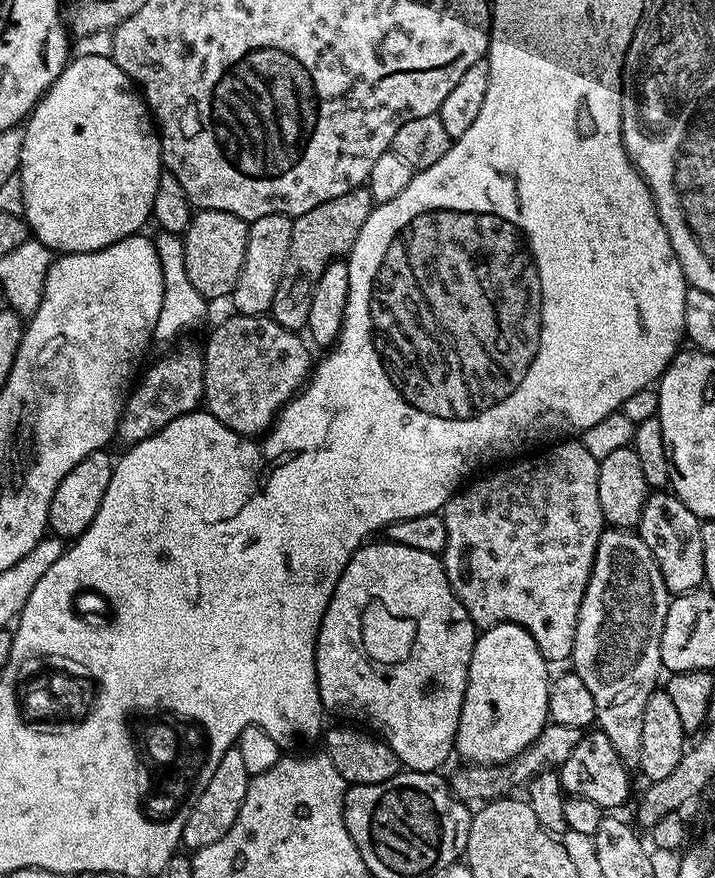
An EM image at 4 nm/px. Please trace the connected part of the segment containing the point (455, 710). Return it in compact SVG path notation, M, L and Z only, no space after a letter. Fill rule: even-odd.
M376 542L365 543L350 558L346 570L338 578L338 586L330 598L328 609L320 623L320 633L316 636L316 681L320 691L320 700L329 713L337 712L340 716L349 716L352 719L349 721L367 726L380 739L386 741L390 750L394 750L394 754L398 754L400 763L405 769L414 772L435 772L448 755L450 757L453 755L456 747L458 722L462 714L462 702L468 685L468 667L476 645L478 629L472 623L470 614L466 614L462 602L458 602L444 573L444 565L440 556L430 554L426 550L414 550L410 546L391 542L372 543Z

